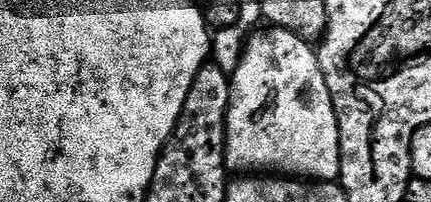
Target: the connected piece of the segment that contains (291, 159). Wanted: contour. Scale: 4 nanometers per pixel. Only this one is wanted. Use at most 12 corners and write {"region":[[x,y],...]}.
{"region":[[261,28],[231,75],[230,171],[341,177],[317,51]]}

